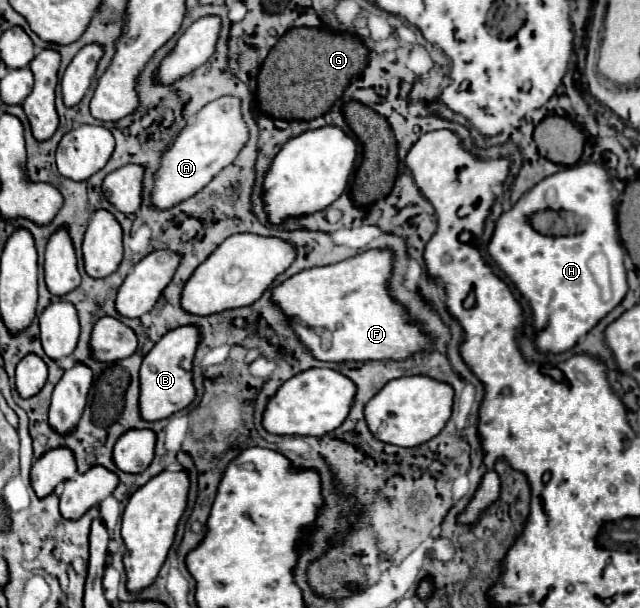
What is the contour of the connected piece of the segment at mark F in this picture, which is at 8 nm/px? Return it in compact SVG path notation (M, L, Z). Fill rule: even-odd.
M368 250L332 266L290 276L272 288L270 302L296 326L292 332L316 360L406 360L420 350L430 350L430 338L420 332L418 324L408 322L404 306L390 298L386 288L390 272L390 250Z

